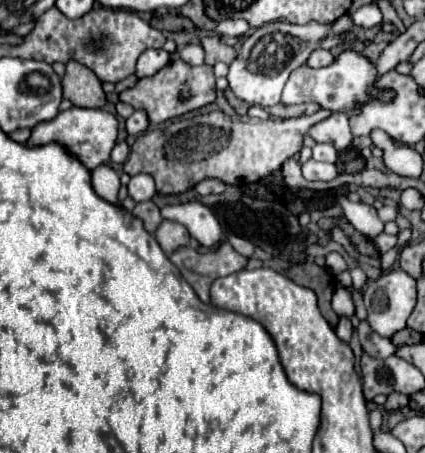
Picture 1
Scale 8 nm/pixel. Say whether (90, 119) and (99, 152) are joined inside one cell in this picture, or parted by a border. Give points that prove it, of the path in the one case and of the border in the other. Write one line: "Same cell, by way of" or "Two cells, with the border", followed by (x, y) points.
Same cell, by way of (101, 135)

